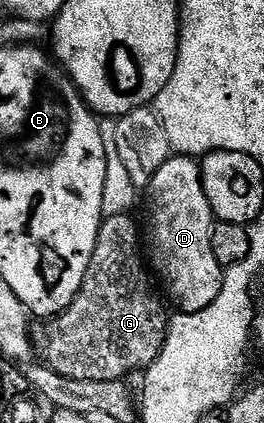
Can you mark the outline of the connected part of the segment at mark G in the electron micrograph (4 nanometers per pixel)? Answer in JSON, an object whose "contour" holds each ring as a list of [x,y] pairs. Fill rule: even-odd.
{"contour":[[[129,213],[110,215],[102,222],[91,265],[87,265],[87,273],[75,301],[71,301],[71,305],[60,315],[48,320],[49,344],[45,347],[43,359],[51,370],[63,377],[77,378],[79,381],[121,381],[126,378],[124,375],[147,368],[165,345],[167,312],[161,308],[162,296],[153,292],[146,260],[145,263],[141,260],[141,247],[137,244],[137,227],[133,224],[133,217]]]}

